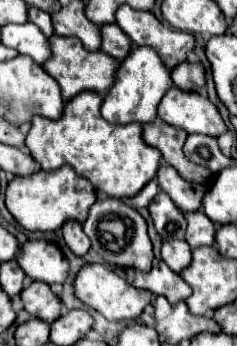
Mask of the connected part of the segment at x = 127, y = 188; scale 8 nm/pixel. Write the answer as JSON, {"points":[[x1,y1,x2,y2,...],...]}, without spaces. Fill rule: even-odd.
{"points":[[83,92,65,104,65,112,59,120,35,116,33,128,27,134,27,148,41,164,41,170,57,170,69,164,77,174,87,178,97,192,111,198,133,198,155,178,161,166,161,154,143,142,141,124,109,124,99,108,101,96,97,92]]}

